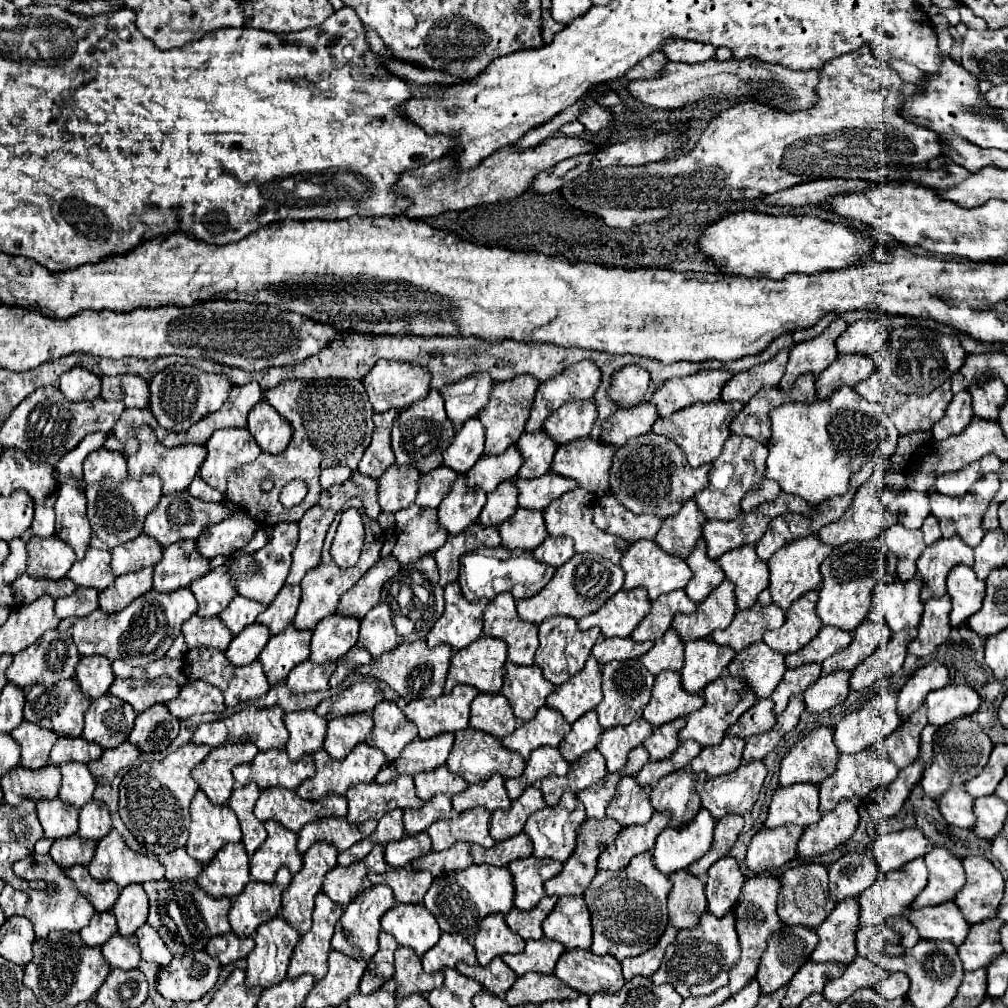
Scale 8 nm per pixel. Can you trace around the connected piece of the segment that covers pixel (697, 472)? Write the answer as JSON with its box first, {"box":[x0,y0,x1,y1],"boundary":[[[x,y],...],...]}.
{"box":[610,431,712,519],"boundary":[[[650,431],[646,435],[634,437],[632,441],[628,441],[626,445],[616,449],[614,459],[612,459],[612,467],[610,467],[610,491],[632,513],[638,513],[638,515],[640,513],[652,513],[652,515],[658,515],[660,519],[666,519],[666,517],[672,517],[674,513],[678,513],[682,503],[692,499],[696,491],[706,487],[710,469],[712,469],[712,465],[702,465],[698,469],[690,467],[690,463],[684,457],[684,451],[672,439],[668,439],[664,435],[656,435],[654,431]]]}

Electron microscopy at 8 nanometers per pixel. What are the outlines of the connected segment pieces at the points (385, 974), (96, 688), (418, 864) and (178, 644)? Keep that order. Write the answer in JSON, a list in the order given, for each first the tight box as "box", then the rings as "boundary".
[{"box":[360,933,398,993],"boundary":[[[380,933],[380,947],[376,955],[368,961],[366,973],[360,979],[360,993],[372,993],[378,987],[382,987],[384,981],[388,981],[394,975],[394,951],[398,949],[398,943],[392,935]]]},{"box":[76,655,114,699],"boundary":[[[102,655],[82,657],[76,665],[76,681],[80,683],[82,691],[92,699],[102,697],[114,681],[114,673],[110,667],[110,659]]]},{"box":[412,841,472,877],"boundary":[[[456,841],[450,849],[444,851],[430,851],[426,857],[420,857],[412,863],[412,869],[426,869],[434,877],[438,877],[444,871],[454,871],[454,869],[466,869],[472,865],[470,861],[470,843],[466,841]]]},{"box":[166,635,188,659],"boundary":[[[180,635],[180,637],[176,637],[176,639],[174,639],[174,643],[172,643],[172,647],[168,649],[166,657],[170,657],[170,659],[182,659],[182,657],[186,655],[186,651],[188,651],[186,641],[184,641],[184,637]]]}]

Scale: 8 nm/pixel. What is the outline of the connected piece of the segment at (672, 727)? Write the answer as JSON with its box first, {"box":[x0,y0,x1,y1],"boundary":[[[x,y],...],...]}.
{"box":[642,717,686,761],"boundary":[[[678,717],[678,719],[666,723],[662,727],[656,727],[654,733],[642,743],[648,749],[652,761],[670,757],[674,753],[674,749],[678,747],[678,731],[682,729],[684,723],[686,723],[686,719]]]}

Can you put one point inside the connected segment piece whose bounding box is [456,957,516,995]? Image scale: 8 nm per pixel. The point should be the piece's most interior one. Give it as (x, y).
(496, 977)

